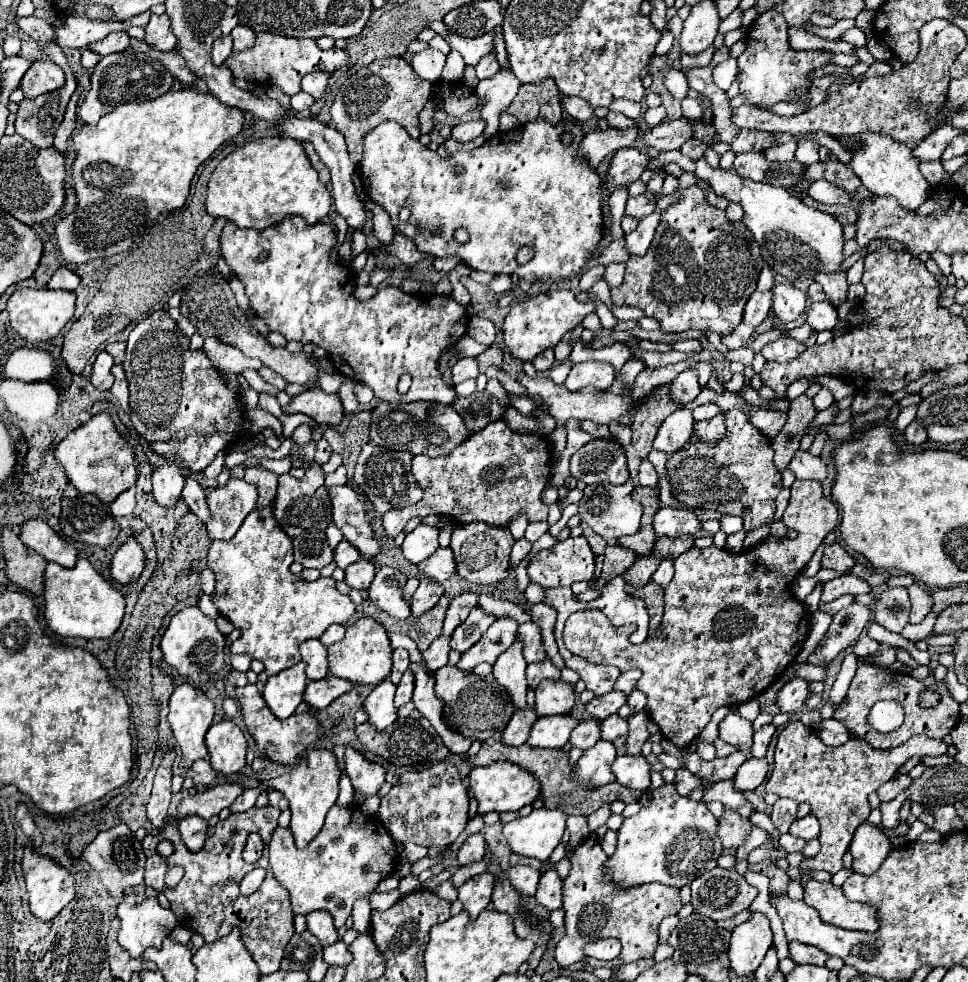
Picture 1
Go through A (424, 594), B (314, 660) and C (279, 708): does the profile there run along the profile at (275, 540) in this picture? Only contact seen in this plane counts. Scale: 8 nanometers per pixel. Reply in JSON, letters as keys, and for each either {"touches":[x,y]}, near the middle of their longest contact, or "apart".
{"A":"apart","B":{"touches":[302,642]},"C":{"touches":[285,668]}}

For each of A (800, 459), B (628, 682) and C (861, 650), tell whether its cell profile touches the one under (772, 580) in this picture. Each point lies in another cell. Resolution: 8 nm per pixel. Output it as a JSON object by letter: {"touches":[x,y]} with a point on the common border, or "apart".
{"A":{"touches":[808,480]},"B":{"touches":[636,669]},"C":"apart"}

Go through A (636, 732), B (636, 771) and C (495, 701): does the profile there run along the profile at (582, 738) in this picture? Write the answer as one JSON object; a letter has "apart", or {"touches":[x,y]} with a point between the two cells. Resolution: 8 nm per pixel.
{"A":"apart","B":"apart","C":"apart"}

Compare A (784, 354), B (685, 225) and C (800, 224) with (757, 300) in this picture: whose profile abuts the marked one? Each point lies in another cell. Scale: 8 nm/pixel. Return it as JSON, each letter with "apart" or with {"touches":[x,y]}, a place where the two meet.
{"A":"apart","B":{"touches":[745,304]},"C":"apart"}

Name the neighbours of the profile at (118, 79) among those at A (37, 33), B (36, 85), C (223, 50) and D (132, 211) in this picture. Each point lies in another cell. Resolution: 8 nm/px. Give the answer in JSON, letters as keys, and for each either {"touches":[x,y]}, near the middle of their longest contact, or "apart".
{"A":"apart","B":"apart","C":"apart","D":{"touches":[124,104]}}

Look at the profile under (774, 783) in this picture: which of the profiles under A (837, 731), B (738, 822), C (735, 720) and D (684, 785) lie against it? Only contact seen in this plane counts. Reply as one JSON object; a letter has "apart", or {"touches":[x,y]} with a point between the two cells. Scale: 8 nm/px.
{"A":{"touches":[828,744]},"B":"apart","C":"apart","D":"apart"}

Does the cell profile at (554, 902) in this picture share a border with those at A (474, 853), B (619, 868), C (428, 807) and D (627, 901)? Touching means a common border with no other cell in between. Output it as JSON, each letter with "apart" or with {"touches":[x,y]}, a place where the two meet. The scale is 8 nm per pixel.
{"A":"apart","B":"apart","C":"apart","D":{"touches":[562,893]}}

